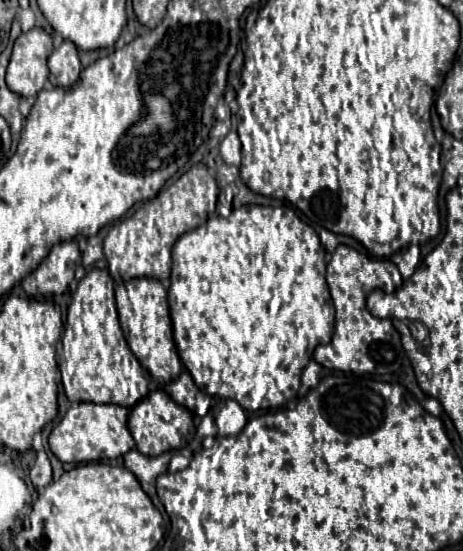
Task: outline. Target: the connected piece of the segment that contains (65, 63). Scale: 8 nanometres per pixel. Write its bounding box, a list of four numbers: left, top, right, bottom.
[47,40,81,88]

